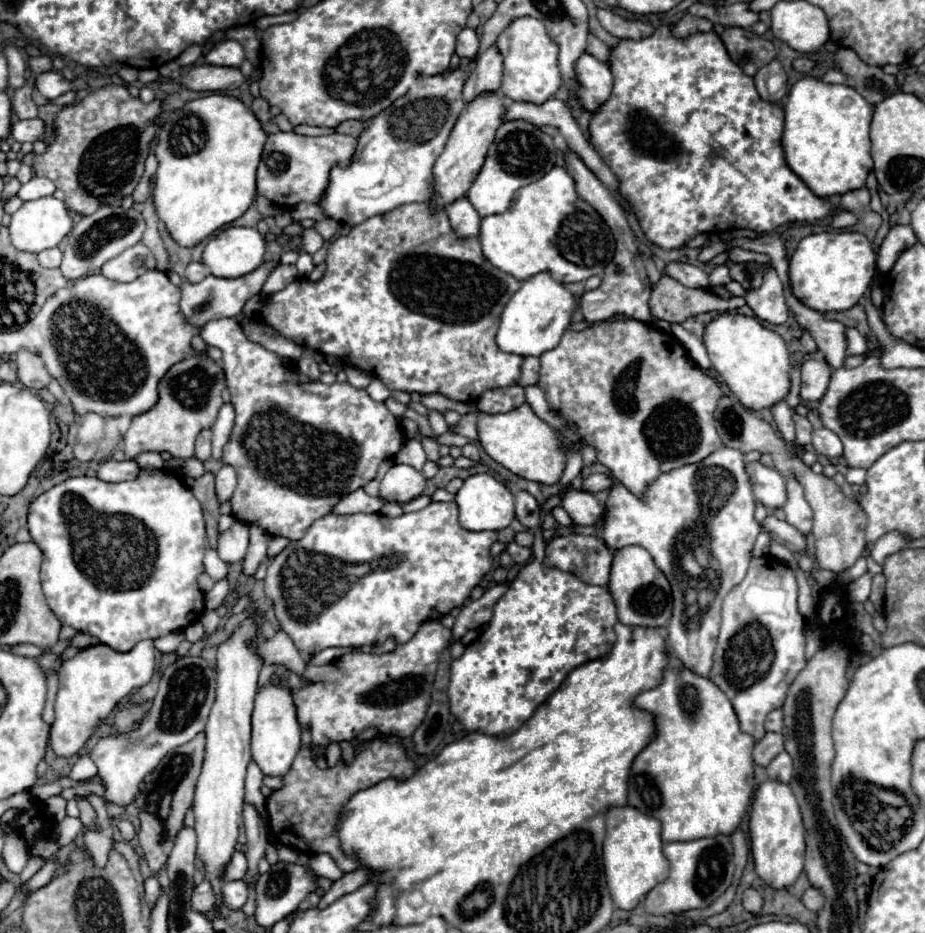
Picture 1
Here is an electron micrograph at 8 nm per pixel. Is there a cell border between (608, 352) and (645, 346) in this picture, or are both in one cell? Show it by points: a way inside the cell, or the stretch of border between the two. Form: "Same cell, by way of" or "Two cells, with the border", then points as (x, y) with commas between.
Same cell, by way of (623, 363)

